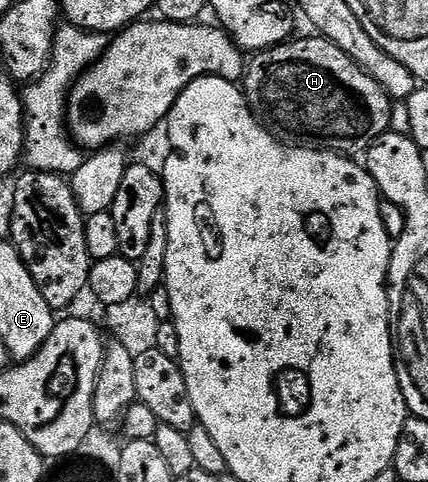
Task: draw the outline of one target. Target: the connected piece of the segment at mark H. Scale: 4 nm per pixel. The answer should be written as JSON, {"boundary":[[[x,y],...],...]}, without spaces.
{"boundary":[[[319,35],[301,41],[289,39],[273,49],[263,50],[247,62],[242,78],[242,92],[257,121],[285,143],[327,149],[345,155],[363,154],[382,134],[389,132],[394,102],[375,79],[342,47]]]}

